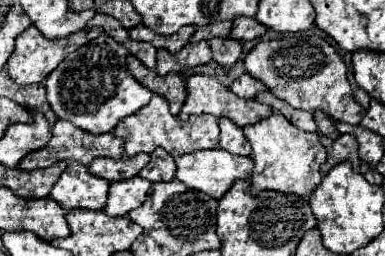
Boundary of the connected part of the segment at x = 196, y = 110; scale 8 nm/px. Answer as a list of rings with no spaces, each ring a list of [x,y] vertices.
[[[192,75],[186,81],[186,87],[188,99],[178,115],[182,121],[188,119],[188,115],[210,113],[214,117],[228,117],[238,127],[246,127],[272,113],[272,107],[266,107],[256,99],[240,99],[214,75]]]

